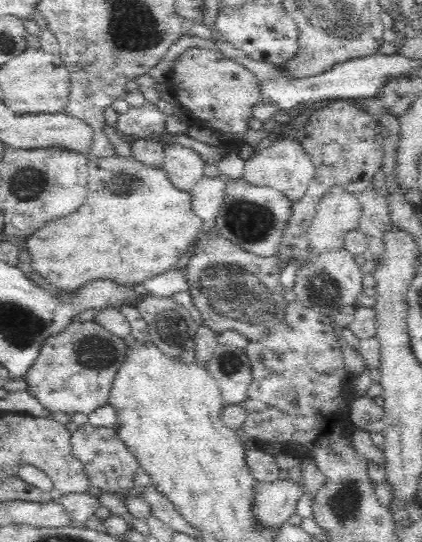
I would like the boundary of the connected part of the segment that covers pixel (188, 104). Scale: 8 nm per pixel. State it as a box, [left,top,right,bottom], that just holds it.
[171,47,261,137]

